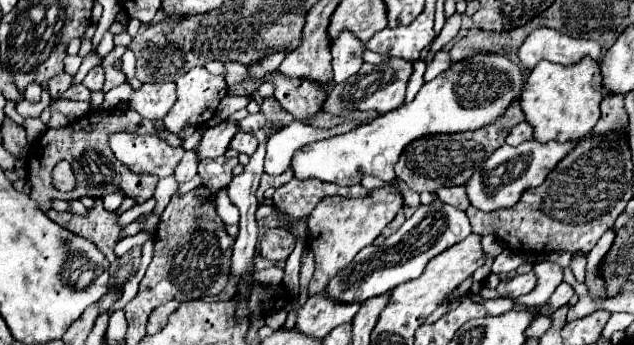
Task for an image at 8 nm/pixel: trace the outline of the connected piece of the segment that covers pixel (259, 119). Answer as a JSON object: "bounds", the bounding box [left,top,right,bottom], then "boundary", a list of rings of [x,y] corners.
{"bounds":[240,112,266,132],"boundary":[[[262,112],[250,114],[248,118],[240,120],[240,130],[244,130],[244,132],[256,132],[256,130],[260,130],[264,126],[266,126],[266,116]]]}

